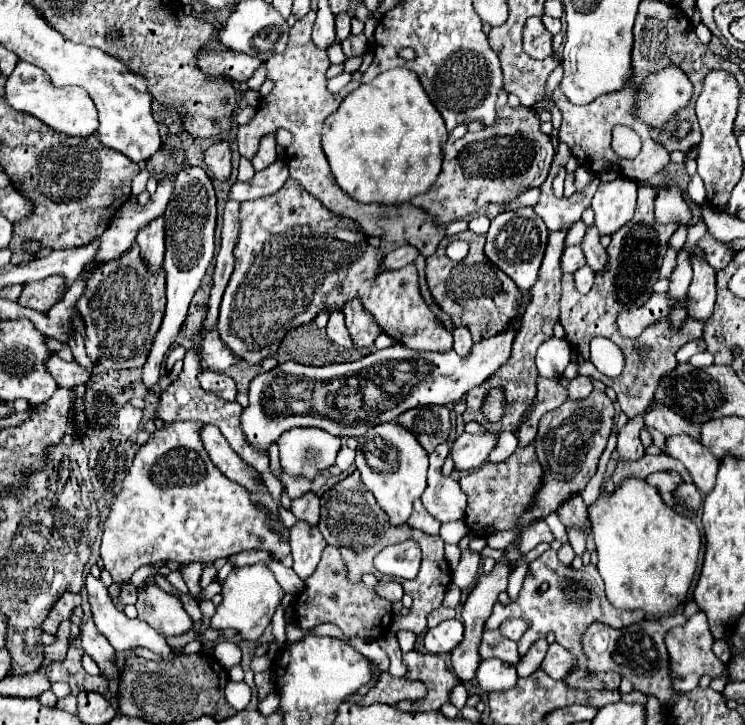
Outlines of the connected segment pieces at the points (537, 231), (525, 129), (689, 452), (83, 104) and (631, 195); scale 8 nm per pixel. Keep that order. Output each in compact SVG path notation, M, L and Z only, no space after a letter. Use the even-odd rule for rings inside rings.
M526 206L526 208L518 208L514 212L506 210L492 220L490 230L486 234L484 252L494 264L498 264L500 270L504 270L518 284L518 288L522 292L528 292L538 278L546 242L548 242L546 224L542 224L542 218L534 212L534 208Z
M504 88L498 94L496 112L498 112L498 120L494 126L488 126L476 134L466 134L460 140L448 138L446 148L444 148L444 164L442 164L442 172L438 176L438 182L430 188L430 192L420 194L412 200L414 206L424 208L430 216L434 216L434 220L438 220L438 224L450 224L450 222L464 218L468 214L476 214L478 210L482 210L484 206L488 206L492 202L506 204L512 198L520 196L522 192L544 184L544 180L550 172L552 158L554 158L554 146L552 146L550 136L546 136L540 130L538 114L532 112L530 108L522 108L522 106L510 108L508 94Z
M678 434L666 438L666 446L662 454L680 460L690 472L700 492L708 494L714 488L720 460L714 458L712 452L708 452L708 448L702 442L694 440L690 434Z
M22 60L16 64L16 70L10 74L10 78L6 82L4 98L14 110L22 110L22 112L36 116L38 120L42 120L44 124L54 128L56 132L64 132L70 136L90 136L90 134L98 132L98 112L96 112L90 96L78 86L56 88L50 82L50 76L46 76L46 72L42 72L34 64L28 64Z
M616 178L598 186L592 210L596 214L594 224L600 234L614 234L632 220L636 208L636 188L638 184L626 178Z

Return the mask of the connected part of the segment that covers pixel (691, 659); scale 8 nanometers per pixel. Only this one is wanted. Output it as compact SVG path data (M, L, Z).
M698 610L694 616L690 616L684 626L672 628L666 634L666 646L670 652L670 670L674 676L674 690L678 694L694 690L698 686L698 680L702 674L708 674L710 678L718 678L718 676L722 676L722 672L726 672L726 664L714 656L712 644L714 644L714 636L710 632L706 614L702 610Z

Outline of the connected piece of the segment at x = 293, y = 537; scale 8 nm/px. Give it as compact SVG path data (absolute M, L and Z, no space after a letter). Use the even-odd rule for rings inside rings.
M298 520L290 528L290 546L292 546L292 558L294 558L294 572L300 578L308 578L322 554L322 548L326 546L324 536L318 532L318 528L310 528L310 524L302 524Z

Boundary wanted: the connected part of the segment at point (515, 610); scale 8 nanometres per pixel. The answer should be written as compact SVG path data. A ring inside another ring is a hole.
M546 550L540 558L536 558L534 562L528 564L528 572L522 584L522 590L516 598L516 602L512 602L507 606L503 606L497 601L493 607L492 614L484 625L484 631L494 630L508 619L515 616L522 620L530 620L530 628L524 632L522 640L518 642L518 650L520 656L526 654L526 650L530 648L530 644L538 638L546 638L548 632L556 634L556 642L560 646L564 646L566 650L572 652L572 656L578 660L578 669L575 668L563 680L566 686L570 688L578 688L578 690L618 690L621 683L621 676L616 672L602 672L602 674L594 674L588 676L586 672L586 658L580 646L580 636L582 632L592 624L592 622L604 622L612 628L624 628L630 624L638 624L640 620L644 620L644 612L622 612L618 608L614 608L604 594L604 582L596 570L594 564L582 566L580 570L576 570L574 566L566 566L556 558L554 550Z

